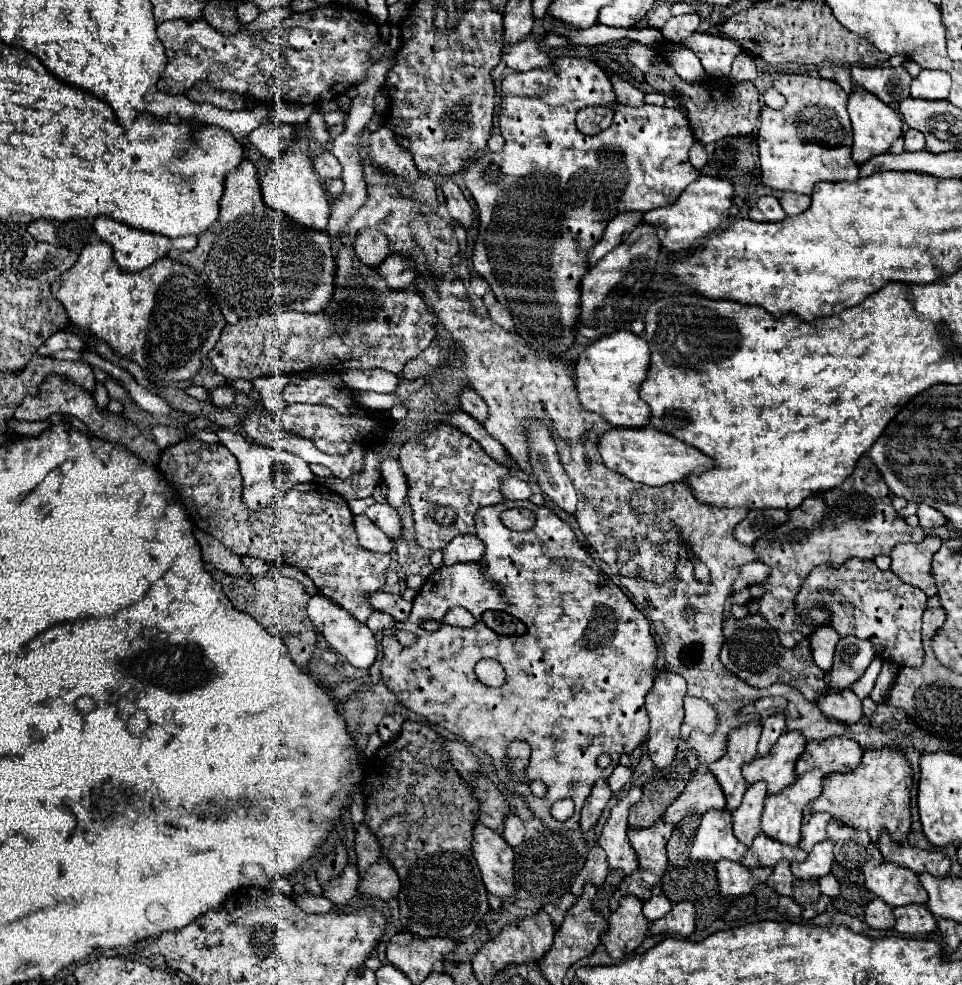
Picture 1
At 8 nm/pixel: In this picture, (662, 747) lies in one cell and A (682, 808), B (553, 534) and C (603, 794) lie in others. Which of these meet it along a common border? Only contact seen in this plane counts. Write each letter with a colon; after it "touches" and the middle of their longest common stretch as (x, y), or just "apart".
A: apart
B: touches (645, 707)
C: apart

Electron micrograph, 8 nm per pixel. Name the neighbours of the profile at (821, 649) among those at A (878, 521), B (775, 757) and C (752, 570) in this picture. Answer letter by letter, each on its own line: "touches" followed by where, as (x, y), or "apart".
A: touches (816, 626)
B: apart
C: apart

